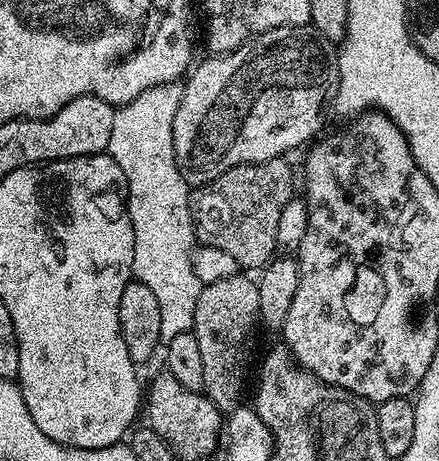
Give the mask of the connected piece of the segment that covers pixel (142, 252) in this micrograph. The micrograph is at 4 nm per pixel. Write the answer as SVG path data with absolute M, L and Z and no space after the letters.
M177 82L162 84L144 91L130 104L119 106L114 115L114 128L110 130L110 143L107 147L108 156L122 167L122 175L126 175L128 184L128 214L134 227L134 263L132 276L137 281L146 283L150 291L158 299L158 308L162 315L161 342L174 339L174 335L182 335L192 328L194 307L198 303L198 295L202 288L196 268L192 266L194 246L198 238L192 219L190 204L190 186L182 179L178 171L178 163L174 155L174 115L181 102L183 86Z

